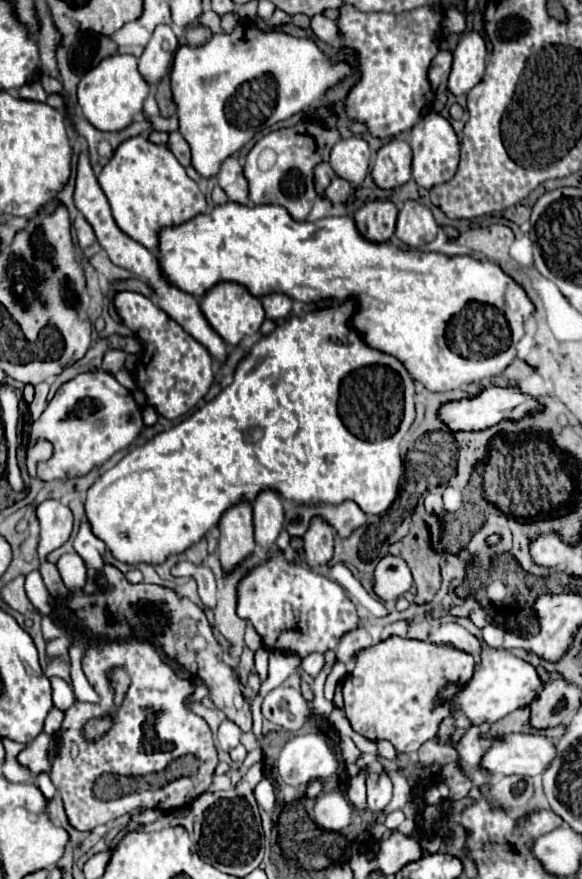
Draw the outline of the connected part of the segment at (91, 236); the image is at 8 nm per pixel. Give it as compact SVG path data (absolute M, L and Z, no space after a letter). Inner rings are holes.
M79 215L79 217L75 219L73 227L75 227L75 233L77 233L79 247L81 247L81 249L87 249L87 247L95 241L95 231L93 231L93 227L85 221L83 215Z

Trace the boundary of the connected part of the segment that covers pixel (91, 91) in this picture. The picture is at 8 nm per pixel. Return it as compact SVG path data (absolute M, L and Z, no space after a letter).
M115 53L87 71L77 85L77 101L85 119L101 131L117 131L131 123L133 115L143 111L143 101L149 95L147 81L137 71L137 57Z

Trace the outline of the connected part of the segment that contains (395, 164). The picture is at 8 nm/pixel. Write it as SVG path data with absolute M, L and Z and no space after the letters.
M393 139L385 143L375 157L373 171L375 183L381 189L401 187L411 179L411 147L405 141Z

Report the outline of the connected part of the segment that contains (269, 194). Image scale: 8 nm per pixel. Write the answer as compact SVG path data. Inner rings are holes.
M305 121L305 123L295 125L295 127L283 127L283 129L267 133L249 151L245 167L243 167L243 173L249 181L251 201L255 205L267 205L267 203L281 205L289 211L289 215L295 221L305 221L311 207L313 207L313 201L315 201L313 169L315 169L317 163L329 161L329 151L337 141L341 141L341 135L335 127L327 129L327 127L323 127L321 123L315 123L315 121ZM263 149L273 149L277 153L277 161L269 171L261 171L257 167L257 155Z

